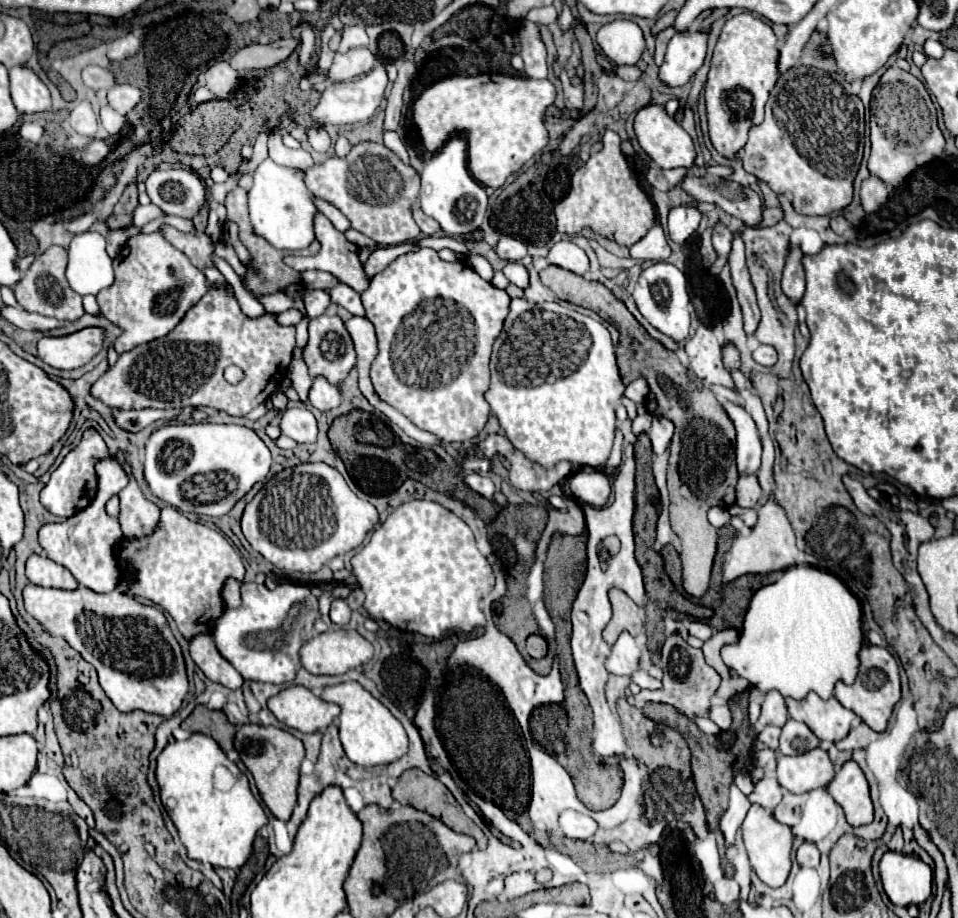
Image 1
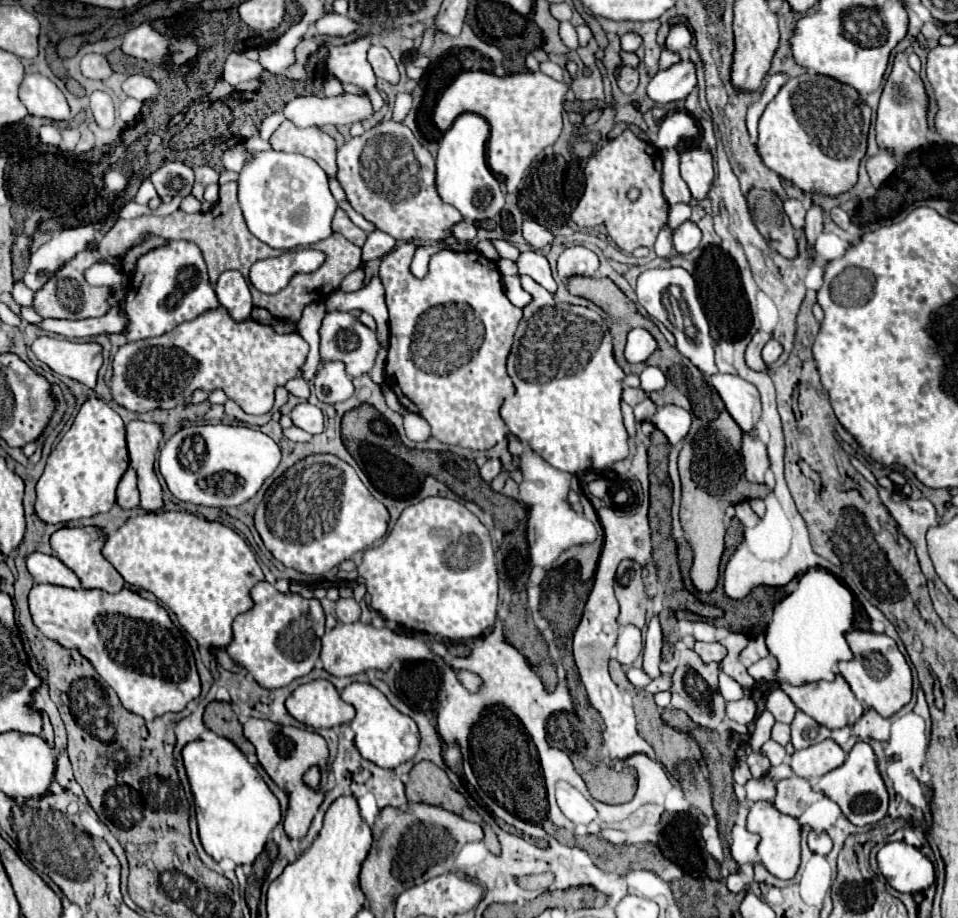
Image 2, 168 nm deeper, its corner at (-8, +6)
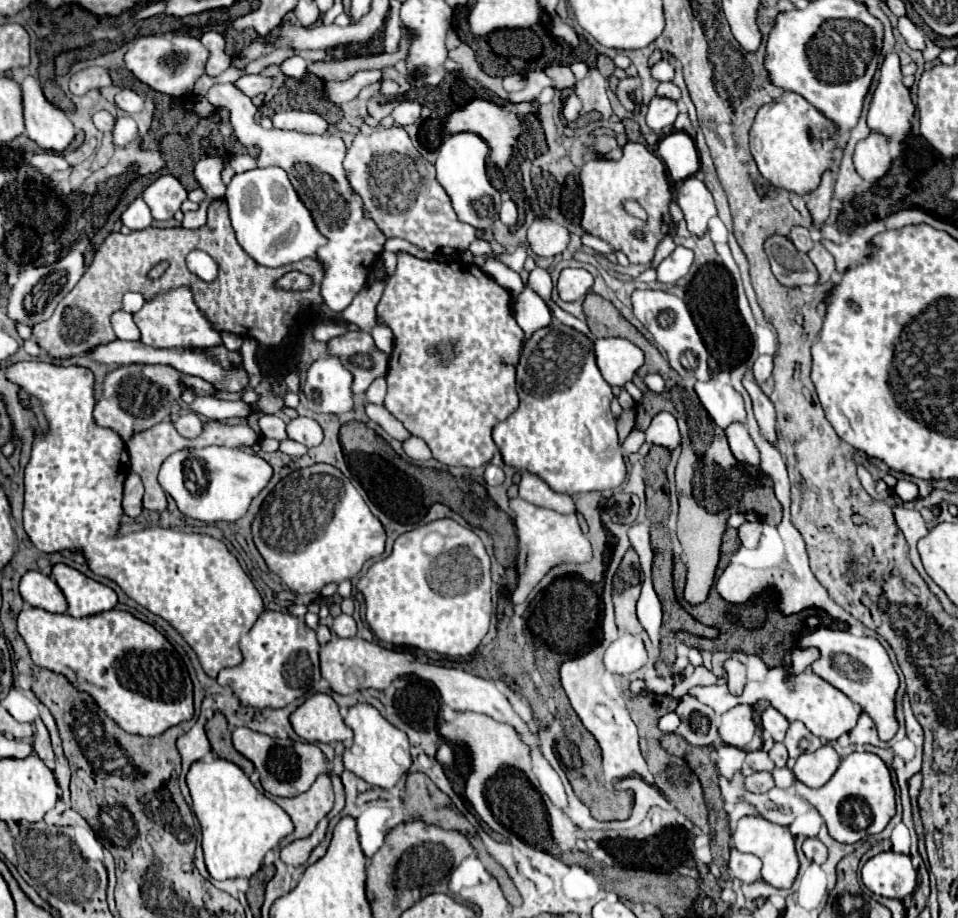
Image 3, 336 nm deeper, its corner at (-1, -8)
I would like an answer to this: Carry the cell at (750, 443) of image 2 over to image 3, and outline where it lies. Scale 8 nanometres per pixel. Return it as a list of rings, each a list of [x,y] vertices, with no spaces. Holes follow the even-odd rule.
[[[732,422],[724,432],[726,432],[726,438],[730,442],[730,450],[736,456],[736,460],[758,466],[758,448],[754,446],[754,442],[750,442],[750,434],[746,430],[746,424]]]

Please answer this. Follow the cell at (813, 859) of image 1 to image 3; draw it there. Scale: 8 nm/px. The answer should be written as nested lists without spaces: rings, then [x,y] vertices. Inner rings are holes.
[[[808,838],[802,846],[806,858],[810,858],[812,862],[818,862],[818,864],[824,864],[826,862],[826,846],[818,840],[818,838]]]

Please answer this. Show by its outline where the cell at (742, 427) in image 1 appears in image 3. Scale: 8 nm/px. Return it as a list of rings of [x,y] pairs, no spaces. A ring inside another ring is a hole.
[[[709,379],[708,382],[696,382],[694,390],[696,390],[702,406],[708,410],[710,418],[720,428],[726,428],[734,420],[744,422],[746,410],[744,410],[742,396],[727,382],[721,382],[721,386],[718,386]]]

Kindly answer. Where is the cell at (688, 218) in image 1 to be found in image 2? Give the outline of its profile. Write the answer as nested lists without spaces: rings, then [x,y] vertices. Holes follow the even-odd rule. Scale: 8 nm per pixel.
[[[687,220],[679,228],[673,230],[673,246],[679,254],[689,254],[691,250],[699,248],[702,238],[701,230],[695,222]]]

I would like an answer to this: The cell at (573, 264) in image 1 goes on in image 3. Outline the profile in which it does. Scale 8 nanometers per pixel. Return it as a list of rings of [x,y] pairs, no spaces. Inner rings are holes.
[[[566,268],[558,280],[558,294],[566,302],[584,300],[592,288],[592,274],[582,268]]]

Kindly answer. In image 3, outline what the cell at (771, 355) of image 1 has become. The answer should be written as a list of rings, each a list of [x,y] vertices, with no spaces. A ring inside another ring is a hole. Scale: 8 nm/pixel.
[[[760,356],[754,364],[754,376],[758,380],[758,384],[762,384],[766,378],[770,378],[772,374],[772,356]]]

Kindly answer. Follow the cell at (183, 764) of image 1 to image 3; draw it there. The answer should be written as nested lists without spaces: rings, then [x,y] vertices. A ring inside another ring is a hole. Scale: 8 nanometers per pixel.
[[[222,758],[212,762],[194,762],[186,782],[202,830],[204,860],[214,880],[250,878],[260,870],[266,852],[294,832],[290,816],[276,802],[258,792],[234,762]]]

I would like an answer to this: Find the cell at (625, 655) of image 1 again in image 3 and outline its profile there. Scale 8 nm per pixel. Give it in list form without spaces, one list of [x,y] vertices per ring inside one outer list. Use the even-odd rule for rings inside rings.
[[[624,632],[604,654],[604,666],[612,674],[632,674],[646,664],[648,656],[640,636]]]

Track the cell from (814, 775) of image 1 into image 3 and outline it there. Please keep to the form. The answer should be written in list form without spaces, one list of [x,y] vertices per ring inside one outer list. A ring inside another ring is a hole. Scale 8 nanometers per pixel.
[[[824,744],[812,754],[802,754],[792,770],[796,778],[802,780],[806,786],[820,788],[832,778],[838,764],[840,764],[838,752],[832,748],[832,744]]]

